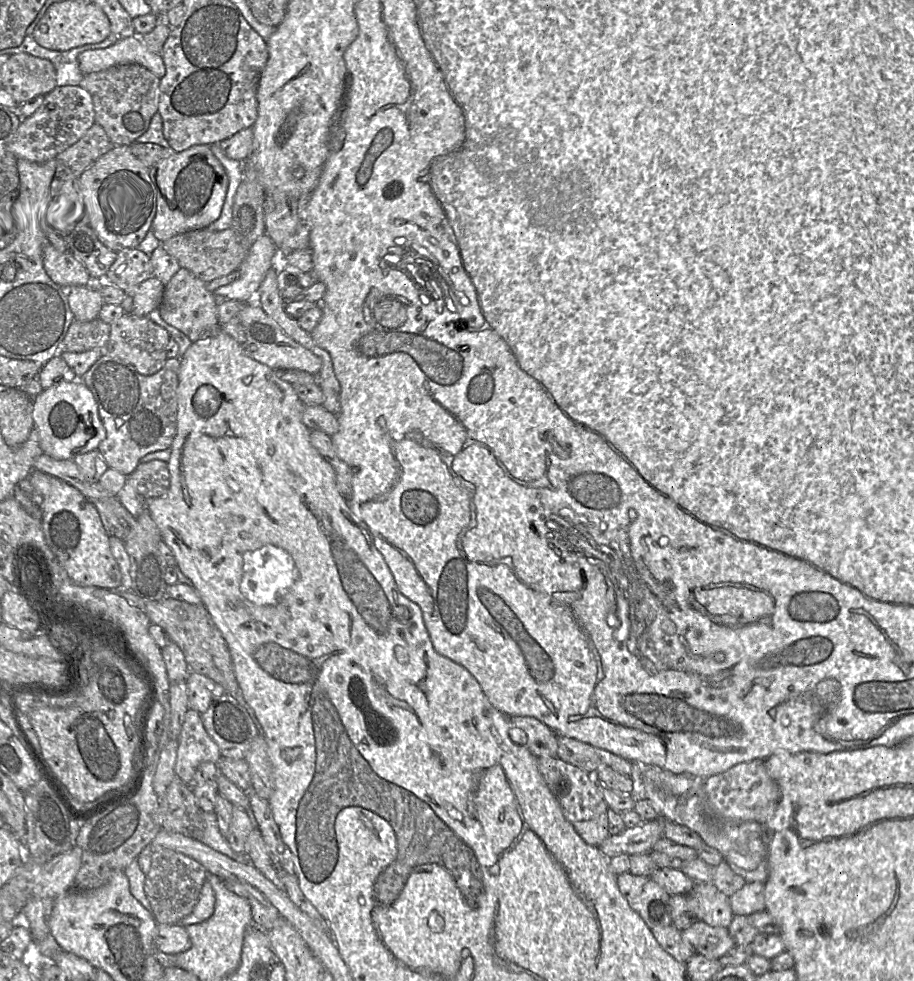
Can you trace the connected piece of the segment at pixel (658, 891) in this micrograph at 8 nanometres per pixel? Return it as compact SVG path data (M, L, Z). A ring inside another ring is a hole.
M621 873L617 875L617 885L629 906L649 928L672 925L671 895L649 876Z

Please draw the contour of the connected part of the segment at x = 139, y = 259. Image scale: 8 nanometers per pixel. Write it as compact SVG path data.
M138 246L118 249L116 259L106 274L113 285L131 297L143 281L153 276L149 253Z

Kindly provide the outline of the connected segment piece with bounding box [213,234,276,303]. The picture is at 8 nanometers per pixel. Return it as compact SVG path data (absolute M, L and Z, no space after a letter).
M268 234L260 236L248 250L238 268L239 277L230 284L214 291L215 297L226 300L238 300L247 303L255 299L266 273L273 268L273 257L276 259L276 246Z

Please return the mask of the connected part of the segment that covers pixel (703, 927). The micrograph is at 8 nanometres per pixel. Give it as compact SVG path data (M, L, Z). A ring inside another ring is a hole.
M702 921L682 930L682 938L695 950L708 959L720 959L735 946L726 927L713 927Z

